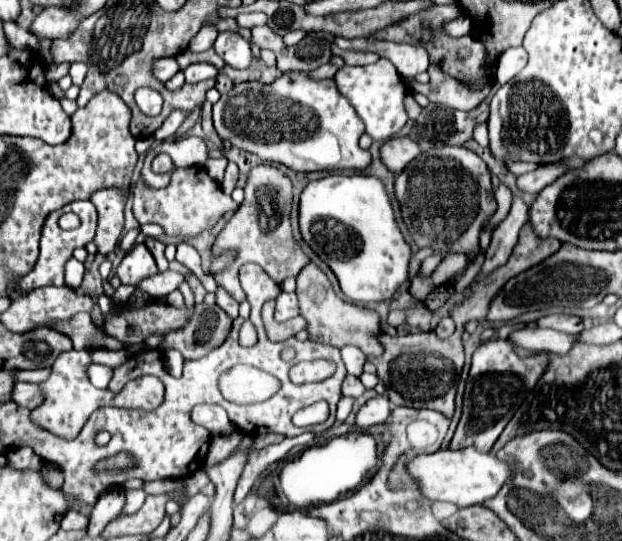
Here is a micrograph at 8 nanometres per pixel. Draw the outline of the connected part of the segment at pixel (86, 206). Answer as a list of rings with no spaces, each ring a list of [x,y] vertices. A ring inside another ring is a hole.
[[[73,201],[73,203],[65,205],[65,207],[61,207],[59,211],[51,213],[51,215],[47,217],[45,225],[43,225],[43,231],[41,231],[39,259],[37,259],[33,271],[27,273],[27,275],[21,279],[19,287],[21,287],[25,293],[29,293],[29,291],[33,291],[33,289],[37,289],[37,287],[45,287],[45,285],[65,285],[65,281],[63,281],[65,263],[73,257],[73,251],[75,251],[77,247],[85,247],[85,245],[95,237],[95,227],[97,227],[97,211],[95,211],[95,205],[93,205],[91,201]],[[69,211],[77,213],[77,215],[81,217],[81,225],[79,225],[77,229],[73,229],[73,231],[63,231],[63,229],[57,225],[57,221],[59,221],[59,217],[61,217],[63,213],[69,213]]]

